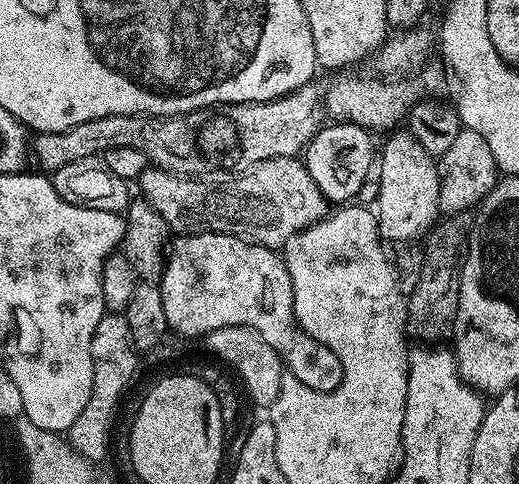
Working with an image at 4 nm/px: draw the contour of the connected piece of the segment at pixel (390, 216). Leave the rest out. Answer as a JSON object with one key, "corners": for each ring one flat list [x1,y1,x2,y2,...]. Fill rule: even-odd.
{"corners":[[400,130,389,135,388,141,384,144,384,149,378,152,378,170,380,166,380,208,378,207,378,223,380,235,385,241,388,240,412,240,415,236,423,237,437,223,441,215,440,199,438,190,440,189,440,179,436,169,436,160,407,131]]}

